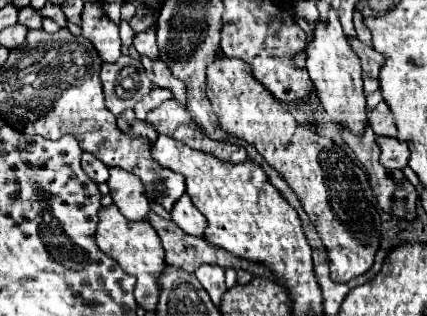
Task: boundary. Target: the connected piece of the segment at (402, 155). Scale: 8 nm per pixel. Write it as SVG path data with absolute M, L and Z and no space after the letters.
M378 137L376 139L382 155L380 155L380 163L386 169L404 169L408 167L408 159L410 159L410 149L406 143L400 143L392 137Z

